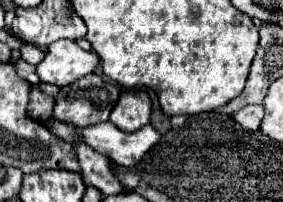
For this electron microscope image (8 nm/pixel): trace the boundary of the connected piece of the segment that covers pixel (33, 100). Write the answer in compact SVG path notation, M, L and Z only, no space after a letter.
M37 87L31 89L31 97L29 97L29 107L27 107L27 115L39 123L47 123L51 119L51 111L53 111L55 99L41 93Z

